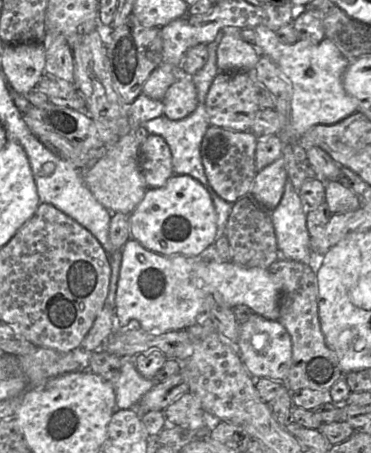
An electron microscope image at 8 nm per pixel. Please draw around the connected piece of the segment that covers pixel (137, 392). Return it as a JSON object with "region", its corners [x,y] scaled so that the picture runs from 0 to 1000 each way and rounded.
{"region":[[[332,786],[326,826],[307,845],[315,903],[367,901],[380,879],[420,848],[412,837],[385,832],[367,815],[364,792]]]}

